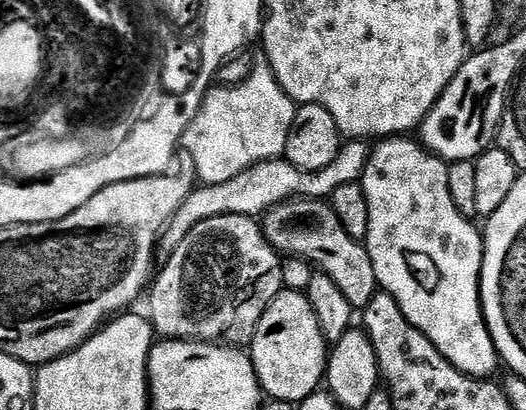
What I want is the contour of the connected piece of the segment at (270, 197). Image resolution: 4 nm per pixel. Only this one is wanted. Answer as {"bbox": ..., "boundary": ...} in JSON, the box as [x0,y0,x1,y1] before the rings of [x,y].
{"bbox":[161,141,372,253],"boundary":[[[347,141],[342,144],[339,155],[325,169],[306,171],[297,165],[287,162],[286,158],[271,159],[265,163],[251,167],[243,171],[233,181],[227,181],[221,185],[199,185],[199,188],[188,194],[181,209],[171,219],[170,226],[163,232],[161,240],[162,250],[170,253],[175,250],[181,241],[185,241],[187,234],[201,221],[209,221],[209,217],[218,215],[250,215],[262,217],[277,205],[293,199],[318,199],[330,200],[331,195],[341,185],[360,182],[363,178],[363,168],[371,159],[372,148],[363,141]]]}

